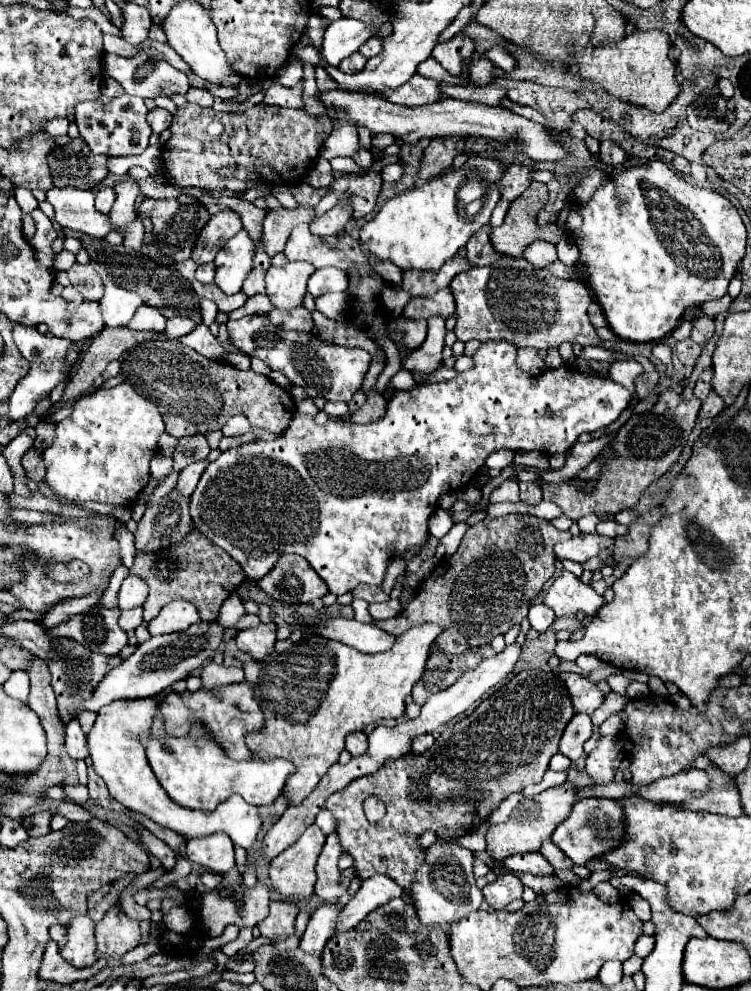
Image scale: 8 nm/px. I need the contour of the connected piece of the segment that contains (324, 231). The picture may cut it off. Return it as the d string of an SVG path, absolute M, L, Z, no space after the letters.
M337 204L329 212L325 212L323 216L313 220L311 234L317 236L317 238L337 236L345 228L345 224L349 220L351 220L351 208L349 208L349 204Z

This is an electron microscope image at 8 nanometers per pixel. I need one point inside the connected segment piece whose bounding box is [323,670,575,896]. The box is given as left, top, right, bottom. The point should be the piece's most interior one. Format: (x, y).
(506, 744)

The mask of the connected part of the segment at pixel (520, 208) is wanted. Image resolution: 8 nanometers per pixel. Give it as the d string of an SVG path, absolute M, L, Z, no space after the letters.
M531 182L531 186L525 190L523 194L523 200L515 200L511 202L509 210L507 210L507 216L505 216L505 222L499 226L499 228L493 228L491 232L491 242L493 242L493 248L501 254L509 254L509 256L521 256L523 250L537 242L537 240L543 240L552 244L557 244L562 235L558 227L554 224L548 223L543 226L537 226L537 212L545 206L547 202L547 186L541 184L541 182Z

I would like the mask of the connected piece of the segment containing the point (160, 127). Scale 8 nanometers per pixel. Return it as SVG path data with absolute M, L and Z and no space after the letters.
M157 108L157 110L153 110L153 112L147 114L147 122L149 122L151 130L157 132L157 134L161 134L165 128L169 128L171 120L173 120L171 114L167 110L163 110L163 108Z

